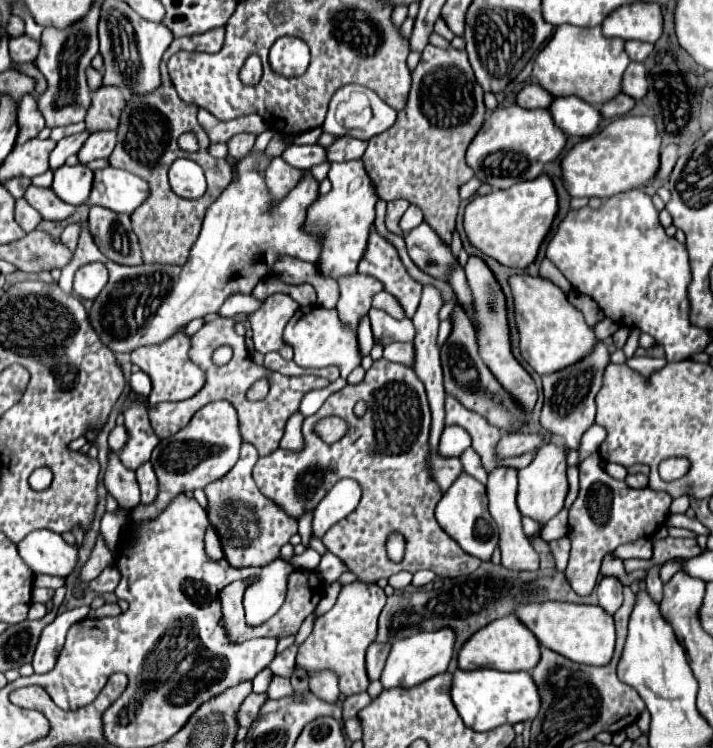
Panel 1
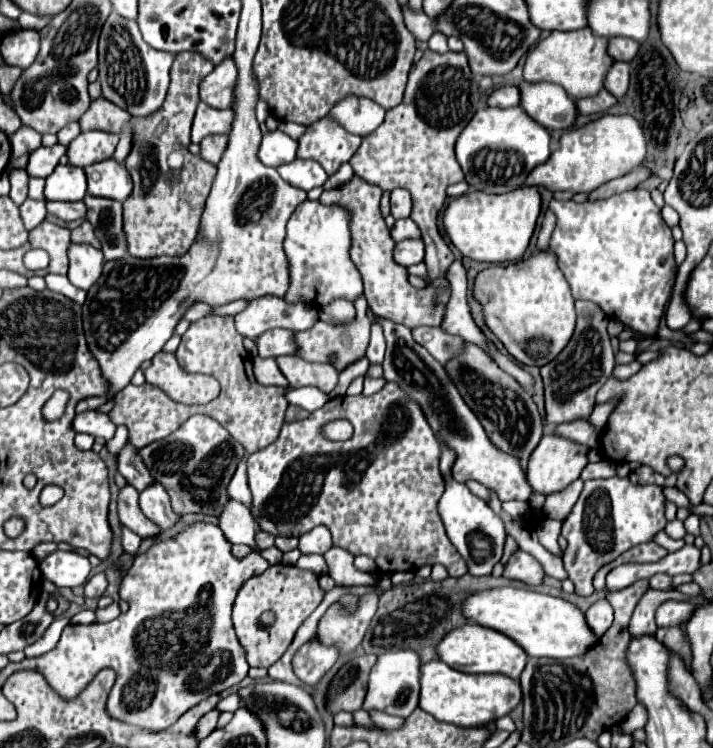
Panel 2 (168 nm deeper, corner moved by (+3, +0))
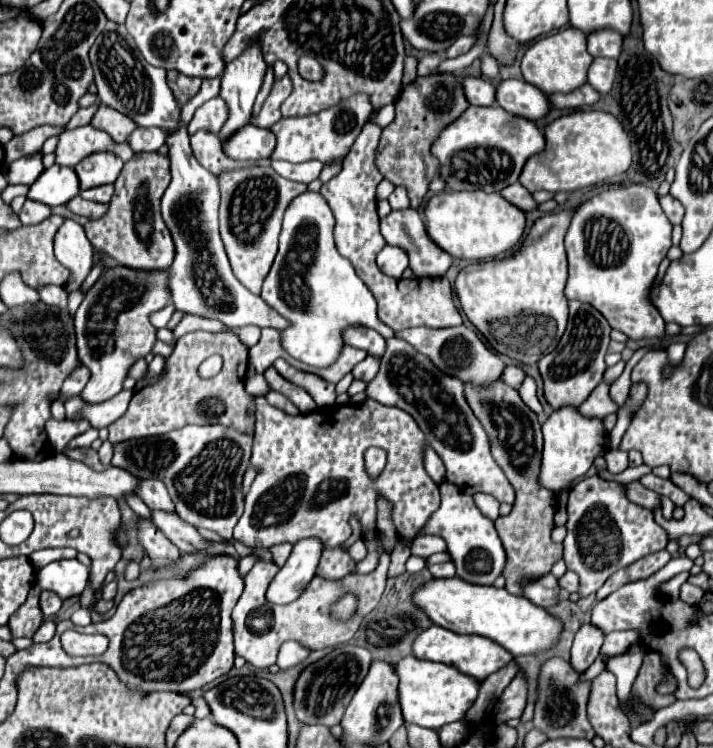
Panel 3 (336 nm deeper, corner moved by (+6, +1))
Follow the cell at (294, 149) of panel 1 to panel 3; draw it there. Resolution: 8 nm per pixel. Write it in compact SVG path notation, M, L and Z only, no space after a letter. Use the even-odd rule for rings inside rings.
M251 123L239 127L223 141L223 153L229 159L263 159L269 157L275 147L275 135L269 129L255 127Z

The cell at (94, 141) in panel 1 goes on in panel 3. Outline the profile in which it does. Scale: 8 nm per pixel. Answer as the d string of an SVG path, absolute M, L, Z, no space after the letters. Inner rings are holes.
M83 125L75 129L67 129L59 135L57 149L55 149L55 163L65 167L75 167L83 157L91 155L93 151L113 149L125 163L135 155L129 145L115 145L107 133L95 129L93 125Z

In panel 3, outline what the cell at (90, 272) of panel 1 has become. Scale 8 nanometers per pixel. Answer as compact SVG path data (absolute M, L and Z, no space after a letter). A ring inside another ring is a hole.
M65 219L65 223L55 233L55 257L71 271L71 279L65 289L79 289L93 267L93 247L77 221Z

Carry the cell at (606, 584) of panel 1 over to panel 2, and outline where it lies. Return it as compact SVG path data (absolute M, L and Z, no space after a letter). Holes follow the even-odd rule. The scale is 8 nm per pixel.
M600 598L598 602L594 602L588 610L586 610L586 620L590 620L590 628L594 630L594 634L598 634L598 638L610 628L612 620L614 620L614 610L610 606L610 602L606 598Z

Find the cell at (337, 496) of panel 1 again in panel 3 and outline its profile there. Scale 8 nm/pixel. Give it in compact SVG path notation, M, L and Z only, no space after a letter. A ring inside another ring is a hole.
M315 539L295 543L287 563L273 577L265 593L267 601L275 605L293 603L305 591L309 581L315 577L321 551L323 551L323 545L319 545L319 541Z

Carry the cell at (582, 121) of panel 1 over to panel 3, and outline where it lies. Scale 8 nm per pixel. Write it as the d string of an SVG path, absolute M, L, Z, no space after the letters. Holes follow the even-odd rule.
M517 79L501 81L495 87L495 101L505 111L531 121L541 119L551 109L551 105L547 105L547 97L543 91Z

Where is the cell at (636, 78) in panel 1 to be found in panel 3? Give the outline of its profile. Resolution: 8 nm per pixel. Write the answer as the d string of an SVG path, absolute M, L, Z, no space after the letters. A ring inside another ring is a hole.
M593 59L589 71L587 71L587 83L605 95L611 91L611 85L615 81L615 59Z

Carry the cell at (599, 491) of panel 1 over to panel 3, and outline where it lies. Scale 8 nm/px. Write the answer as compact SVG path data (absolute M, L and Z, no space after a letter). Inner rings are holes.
M599 475L585 477L571 489L567 513L569 521L567 537L563 541L563 561L569 571L579 575L581 597L595 593L617 569L661 551L667 545L667 533L655 523L653 513L631 503L623 493L621 483L607 481Z

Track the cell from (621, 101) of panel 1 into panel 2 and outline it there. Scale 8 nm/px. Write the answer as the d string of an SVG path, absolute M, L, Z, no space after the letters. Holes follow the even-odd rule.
M602 90L598 92L594 98L584 98L584 100L578 100L576 106L578 106L578 112L580 114L604 114L608 108L612 108L616 104L616 98L608 92L608 90Z

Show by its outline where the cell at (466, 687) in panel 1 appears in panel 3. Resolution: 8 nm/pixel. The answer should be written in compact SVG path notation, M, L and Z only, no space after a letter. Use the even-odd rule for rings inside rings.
M409 655L409 657L399 659L393 665L393 669L399 677L397 693L399 693L399 705L401 705L405 723L413 723L413 725L437 731L447 723L461 721L467 709L477 699L479 681L457 671L455 667L447 667L443 663L433 663L433 661L423 661L423 659Z

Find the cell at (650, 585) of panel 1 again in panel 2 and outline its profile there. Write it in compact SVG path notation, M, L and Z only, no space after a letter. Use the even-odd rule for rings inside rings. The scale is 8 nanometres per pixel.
M648 588L644 592L644 596L640 598L634 616L630 620L630 634L638 636L638 634L654 634L656 632L656 622L654 622L654 614L658 610L658 606L666 600L684 601L689 597L678 592L678 590L654 590Z

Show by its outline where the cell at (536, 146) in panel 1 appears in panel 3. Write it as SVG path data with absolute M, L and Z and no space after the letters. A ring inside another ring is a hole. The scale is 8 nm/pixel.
M469 107L447 125L431 145L433 157L439 161L439 177L451 191L477 191L499 193L515 183L521 175L525 161L545 149L545 137L537 125L525 117L517 117L491 107Z

